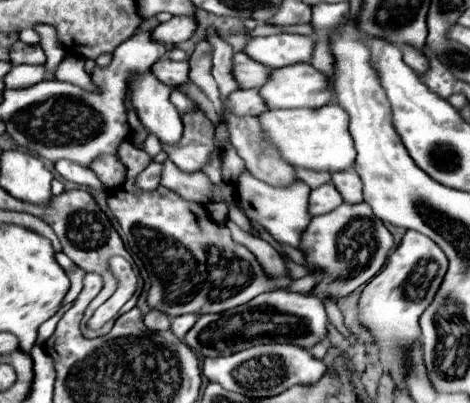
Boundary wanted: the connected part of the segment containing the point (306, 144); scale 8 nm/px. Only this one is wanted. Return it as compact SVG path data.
M338 104L322 108L296 108L296 110L268 110L260 116L262 130L278 146L282 158L292 166L302 166L318 172L348 170L356 160L352 136L348 132L348 114Z

